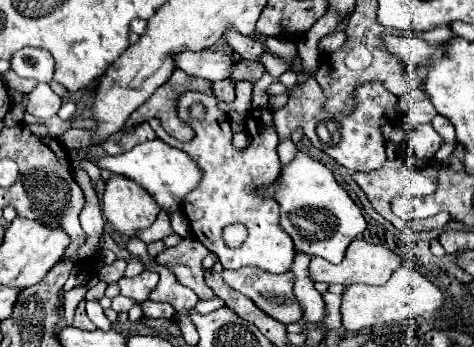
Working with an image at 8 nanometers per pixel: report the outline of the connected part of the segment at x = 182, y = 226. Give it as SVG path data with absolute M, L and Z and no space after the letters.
M152 140L152 142L144 142L134 146L132 150L124 152L124 154L116 154L116 156L106 156L106 158L98 158L96 164L104 170L110 170L114 174L120 174L124 178L130 178L132 182L136 182L138 186L142 186L156 202L162 210L170 212L172 218L172 228L176 234L188 238L188 222L182 214L182 202L184 196L196 188L196 184L200 182L200 168L192 162L192 158L188 154L184 154L182 150L176 150L168 144L164 144L162 140Z

